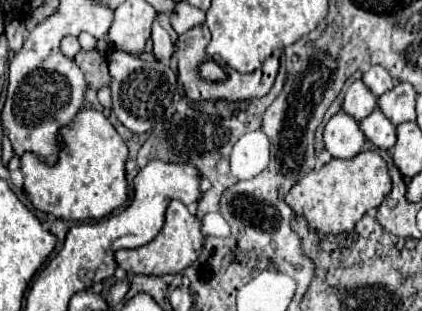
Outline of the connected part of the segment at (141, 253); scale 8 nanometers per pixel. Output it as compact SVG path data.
M172 200L168 204L168 210L164 214L166 222L158 236L140 248L134 250L118 250L114 260L120 268L124 268L128 274L146 274L146 276L166 276L166 274L178 274L184 268L188 268L194 260L198 260L204 236L200 232L200 222L194 214L188 212L188 208L180 200Z

